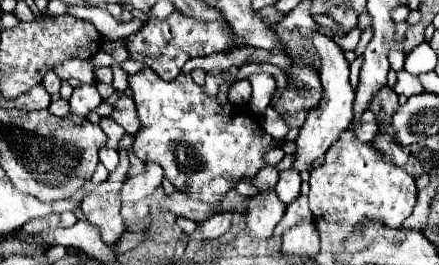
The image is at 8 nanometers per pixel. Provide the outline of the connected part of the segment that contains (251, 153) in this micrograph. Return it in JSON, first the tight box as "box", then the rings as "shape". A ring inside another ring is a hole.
{"box":[129,69,273,203],"shape":[[[143,69],[129,75],[129,87],[141,117],[143,129],[135,135],[135,155],[143,161],[155,161],[163,167],[165,177],[175,185],[177,191],[197,197],[205,203],[219,201],[227,191],[231,191],[239,179],[255,177],[265,167],[265,153],[271,151],[273,139],[261,127],[261,117],[251,113],[247,107],[237,107],[233,103],[221,103],[215,95],[207,95],[205,87],[195,85],[191,75],[181,73],[175,81],[163,81],[151,69]]]}

